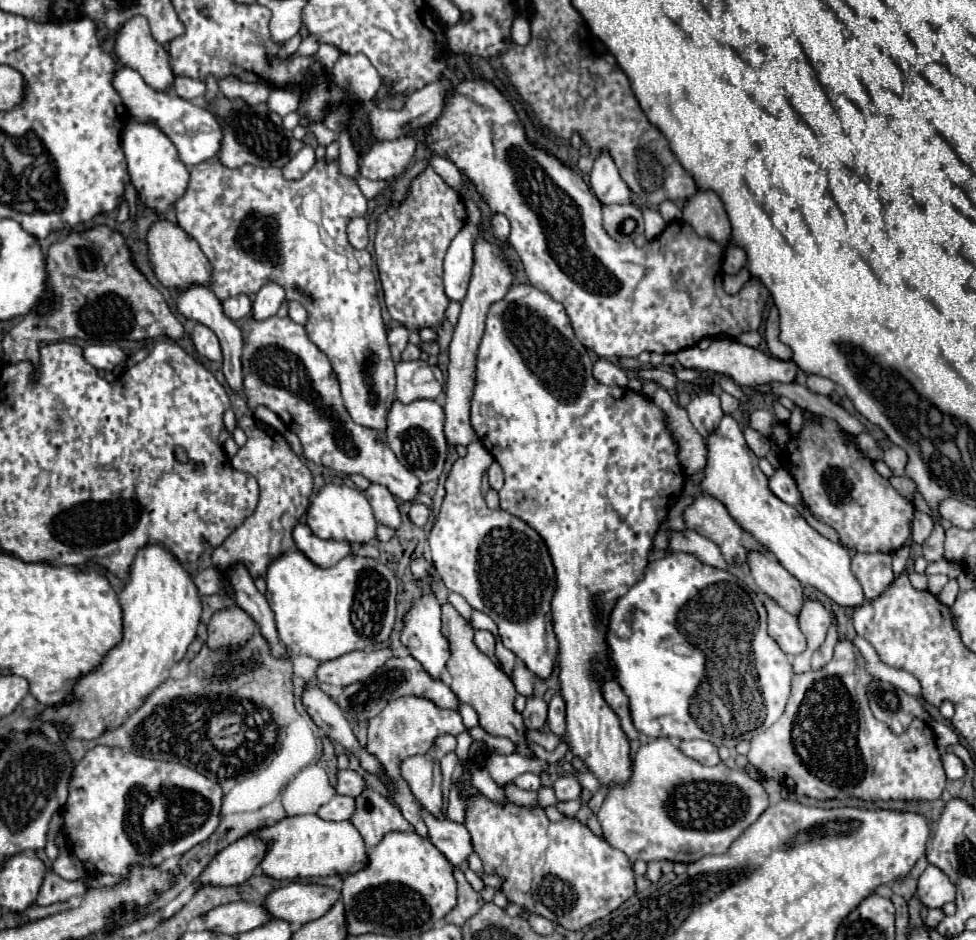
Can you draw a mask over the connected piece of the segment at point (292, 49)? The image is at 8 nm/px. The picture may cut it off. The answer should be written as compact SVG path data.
M298 33L292 39L290 39L280 47L278 54L281 57L290 56L294 54L297 51L301 41L302 36L300 33Z

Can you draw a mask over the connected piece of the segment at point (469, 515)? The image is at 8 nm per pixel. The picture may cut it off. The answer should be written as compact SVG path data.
M478 439L472 441L466 449L468 449L466 457L458 457L450 467L450 473L444 483L446 495L440 507L440 515L432 531L428 533L434 569L444 581L444 585L450 591L462 595L472 609L478 609L490 615L494 623L498 621L496 625L498 625L504 647L508 647L518 659L522 659L526 667L534 671L536 677L546 679L552 673L556 651L550 649L546 639L548 621L542 611L542 601L550 601L554 595L554 565L550 561L550 555L542 537L534 529L530 529L522 519L502 509L496 509L496 511L488 509L480 491L480 483L482 483L484 471L488 471L494 459Z

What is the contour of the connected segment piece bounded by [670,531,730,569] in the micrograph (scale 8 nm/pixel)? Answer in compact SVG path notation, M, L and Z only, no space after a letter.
M682 531L682 533L672 533L670 539L670 549L672 551L684 551L694 557L698 557L702 563L716 567L716 569L730 569L726 559L722 557L722 551L716 543L710 539L698 535L696 531Z

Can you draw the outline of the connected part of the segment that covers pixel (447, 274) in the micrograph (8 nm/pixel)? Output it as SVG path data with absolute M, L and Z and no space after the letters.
M466 223L452 239L444 257L444 287L448 299L462 301L466 295L466 283L470 281L470 263L474 263L472 245L474 227Z

